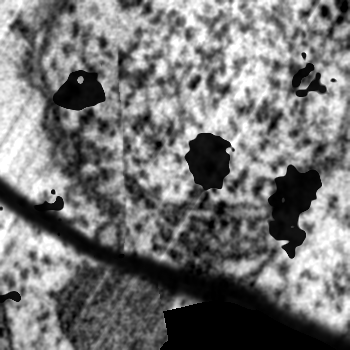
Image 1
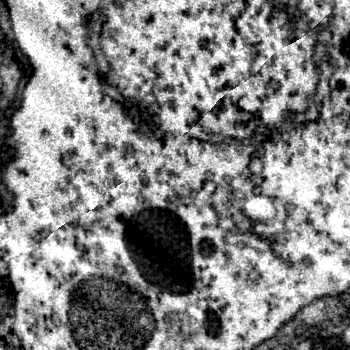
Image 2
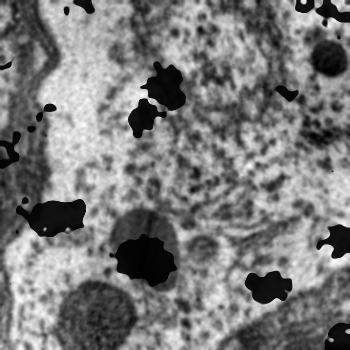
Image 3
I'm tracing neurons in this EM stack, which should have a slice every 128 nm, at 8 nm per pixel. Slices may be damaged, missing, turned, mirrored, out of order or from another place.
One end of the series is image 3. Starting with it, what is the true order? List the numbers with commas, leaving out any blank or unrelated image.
3, 2, 1

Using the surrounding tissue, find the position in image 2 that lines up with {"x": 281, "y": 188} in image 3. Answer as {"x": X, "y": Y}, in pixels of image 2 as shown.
{"x": 287, "y": 182}

